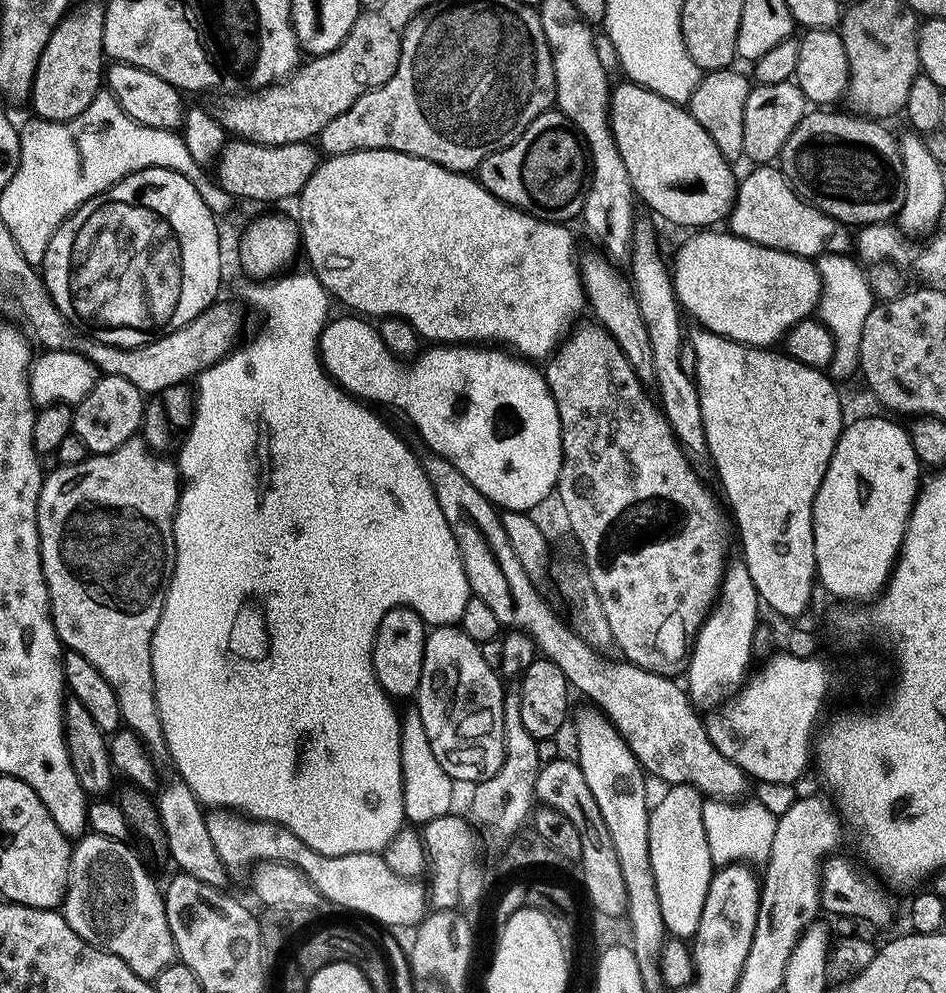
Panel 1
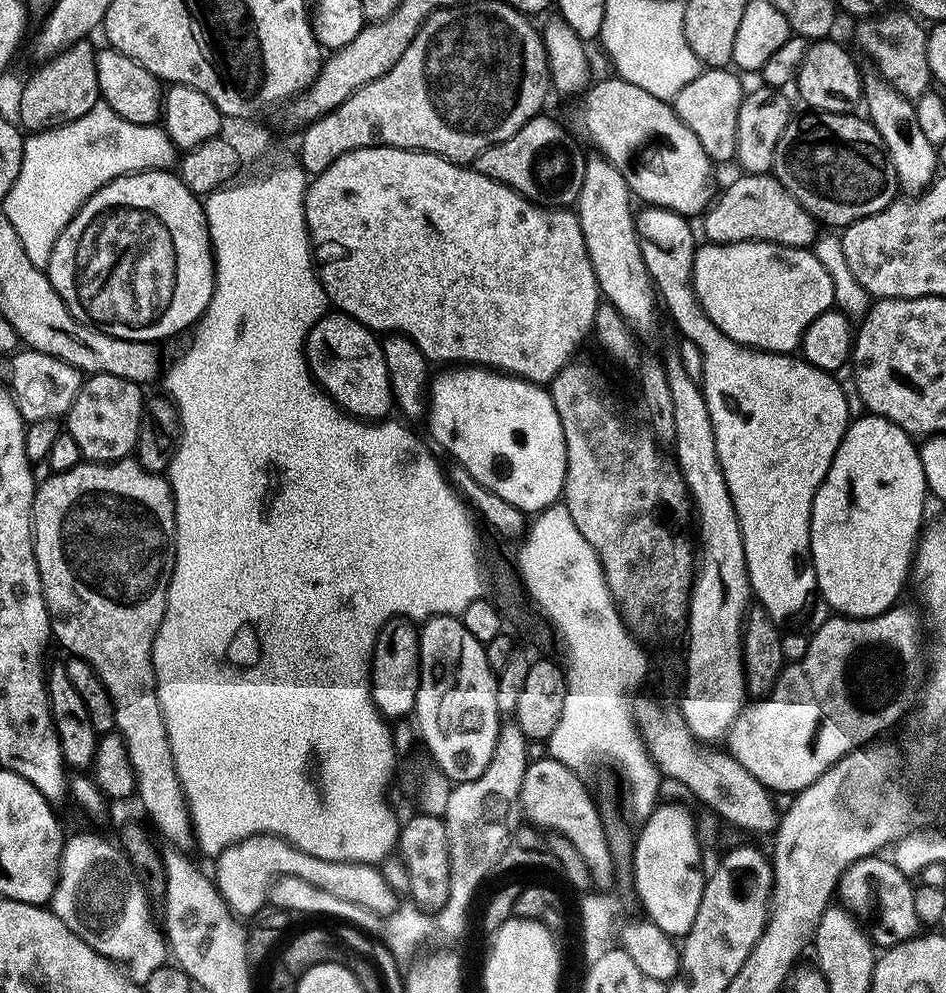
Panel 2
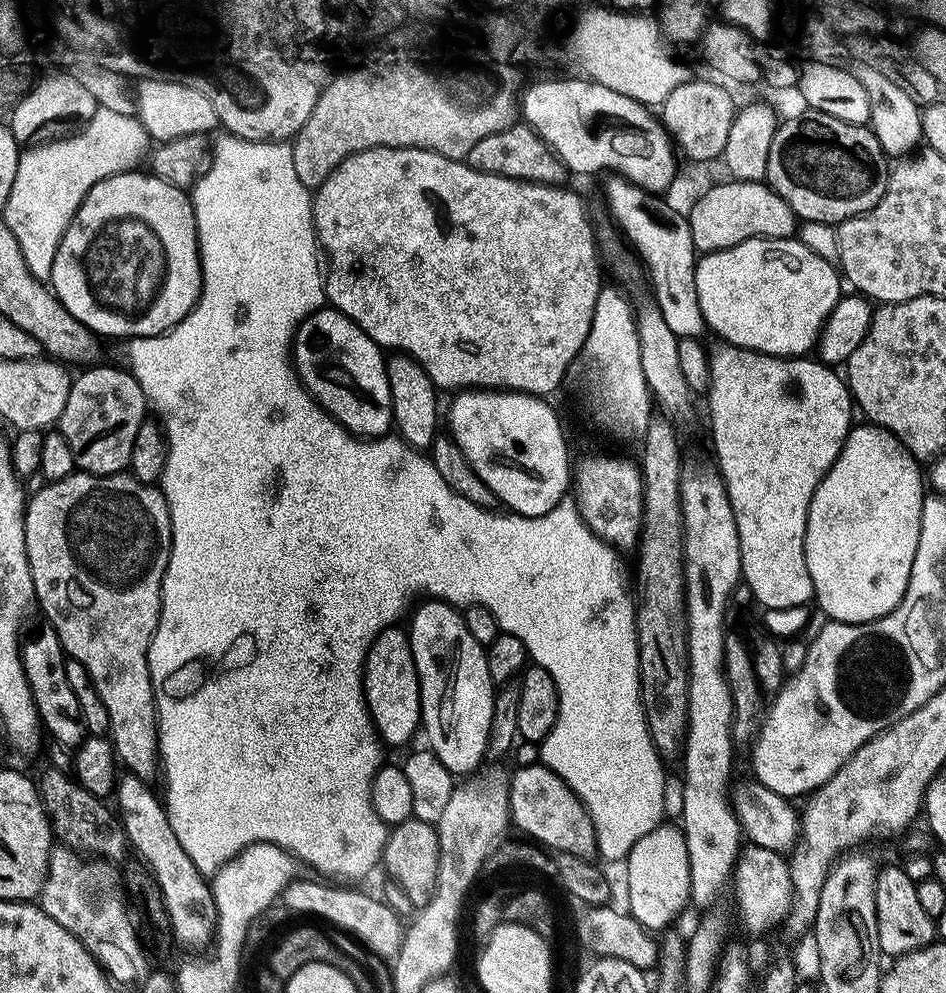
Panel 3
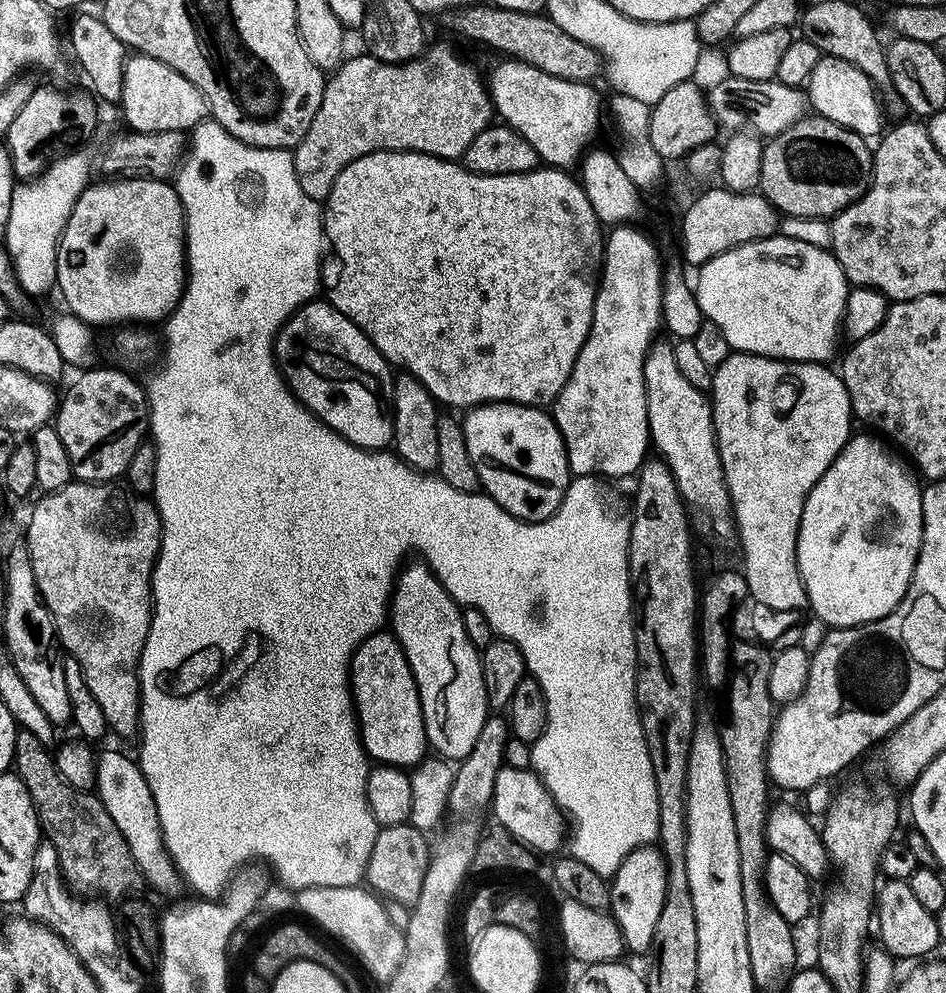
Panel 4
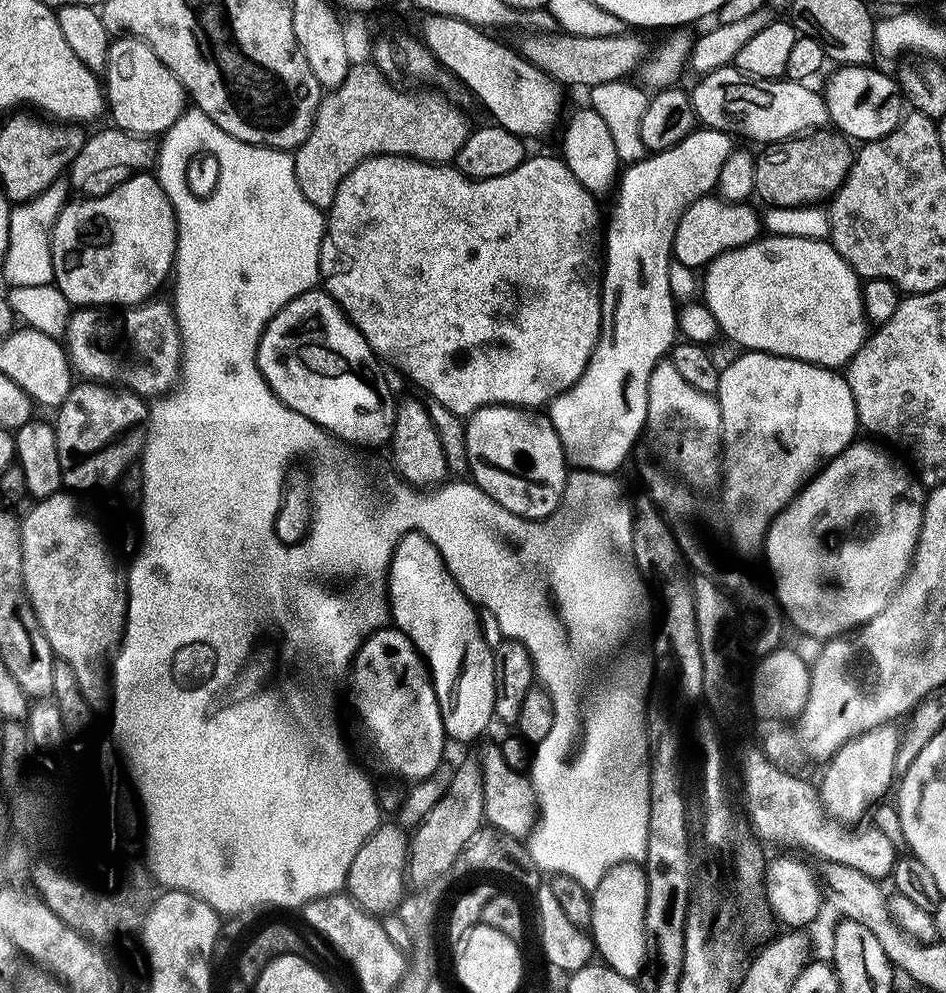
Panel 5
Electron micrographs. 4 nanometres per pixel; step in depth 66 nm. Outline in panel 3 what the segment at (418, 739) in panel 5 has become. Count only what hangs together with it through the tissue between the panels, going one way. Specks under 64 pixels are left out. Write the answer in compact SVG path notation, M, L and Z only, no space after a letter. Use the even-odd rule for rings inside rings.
M403 627L383 628L369 644L364 659L364 700L376 734L385 745L406 743L421 727L420 679L408 633Z

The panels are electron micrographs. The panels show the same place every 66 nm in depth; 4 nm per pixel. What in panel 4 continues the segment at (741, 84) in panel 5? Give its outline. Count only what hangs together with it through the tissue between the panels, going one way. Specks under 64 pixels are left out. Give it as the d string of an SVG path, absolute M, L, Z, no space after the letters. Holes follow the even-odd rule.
M726 76L726 79L709 87L708 106L719 127L733 132L749 128L764 138L771 138L788 129L806 114L807 95L799 88L788 86L778 79L754 80Z

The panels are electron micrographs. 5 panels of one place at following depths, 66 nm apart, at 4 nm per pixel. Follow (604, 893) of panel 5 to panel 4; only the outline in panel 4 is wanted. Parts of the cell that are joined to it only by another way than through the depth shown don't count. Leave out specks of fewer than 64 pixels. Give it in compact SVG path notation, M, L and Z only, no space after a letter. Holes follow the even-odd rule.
M656 846L636 848L620 863L610 887L610 915L620 927L625 945L636 952L647 953L652 947L655 923L662 913L667 892L667 864L663 852Z

